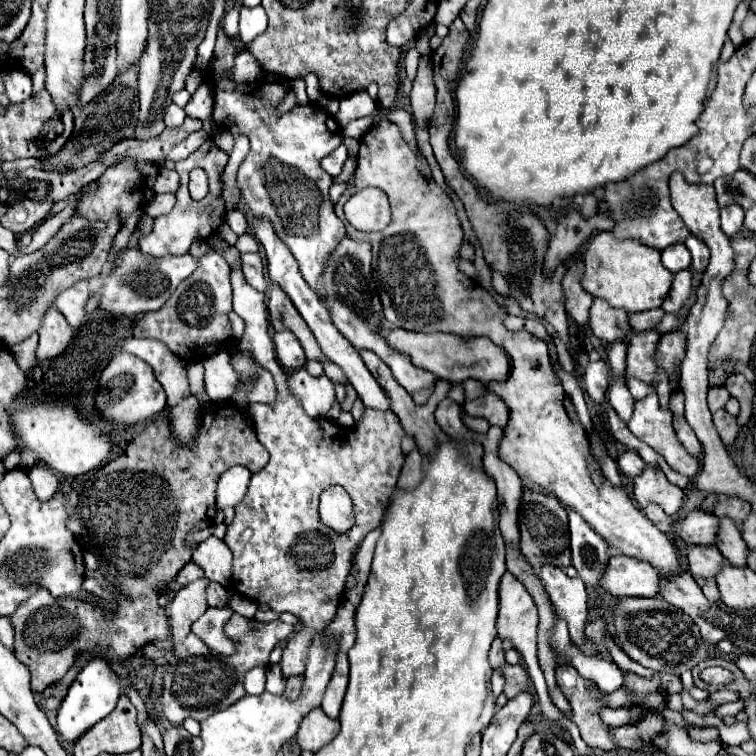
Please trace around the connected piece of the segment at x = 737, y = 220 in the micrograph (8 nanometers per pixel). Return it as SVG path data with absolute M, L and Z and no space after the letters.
M739 204L721 208L721 230L727 236L735 236L737 232L743 230L743 218L745 218L745 212L743 208L739 208Z

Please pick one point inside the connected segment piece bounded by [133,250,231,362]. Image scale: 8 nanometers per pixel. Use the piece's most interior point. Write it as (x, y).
(194, 321)

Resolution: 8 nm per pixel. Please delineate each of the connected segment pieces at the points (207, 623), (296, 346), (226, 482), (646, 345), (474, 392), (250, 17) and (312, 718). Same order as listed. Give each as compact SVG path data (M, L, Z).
M229 606L223 608L209 608L195 624L193 632L201 636L209 646L213 646L213 651L225 656L235 652L235 646L224 634L224 626L227 620L233 616L233 610Z
M275 332L275 352L277 352L277 360L285 366L285 370L295 370L301 368L307 358L303 352L303 346L299 344L299 340L295 340L293 332Z
M233 466L221 475L216 489L216 506L217 508L227 508L227 506L237 506L249 484L251 472L245 470L243 466Z
M647 330L631 336L629 350L627 350L627 376L639 378L647 384L655 384L659 394L659 404L667 408L671 396L669 378L655 364L655 348L659 338L661 334L657 330Z
M465 380L465 382L463 382L463 388L465 388L465 400L477 398L477 396L481 396L483 390L485 390L485 386L483 386L481 382L477 382L477 380Z
M261 6L255 8L241 8L239 16L239 36L243 46L247 48L251 40L255 40L259 34L263 34L267 28L267 14Z
M321 708L311 710L297 732L297 744L301 750L317 752L339 734L339 720L331 720Z

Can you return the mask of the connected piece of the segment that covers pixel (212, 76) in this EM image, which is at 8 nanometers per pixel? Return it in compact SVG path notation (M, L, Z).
M219 30L213 62L205 74L205 82L213 86L215 92L213 119L233 137L245 134L251 140L249 156L237 170L237 184L243 200L255 218L267 218L273 224L275 234L295 256L305 282L315 288L327 256L345 236L345 226L335 216L335 204L329 198L333 176L321 168L321 160L341 144L341 126L317 104L295 106L293 112L275 116L273 108L279 104L279 96L285 94L285 88L279 84L263 88L263 82L235 84L233 80L221 80L219 72L231 68L233 58L233 42L223 30Z

